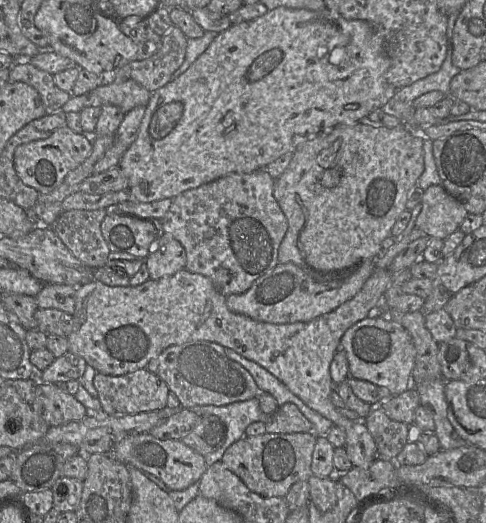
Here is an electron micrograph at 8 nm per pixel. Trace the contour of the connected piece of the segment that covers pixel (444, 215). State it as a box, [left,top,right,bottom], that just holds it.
[415,185,468,240]

